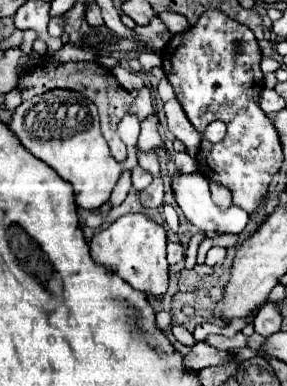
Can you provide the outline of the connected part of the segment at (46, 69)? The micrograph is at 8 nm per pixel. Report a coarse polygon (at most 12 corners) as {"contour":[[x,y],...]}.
{"contour":[[40,57],[16,89],[32,99],[74,89],[100,109],[114,159],[126,159],[118,123],[132,107],[110,69],[96,61]]}

